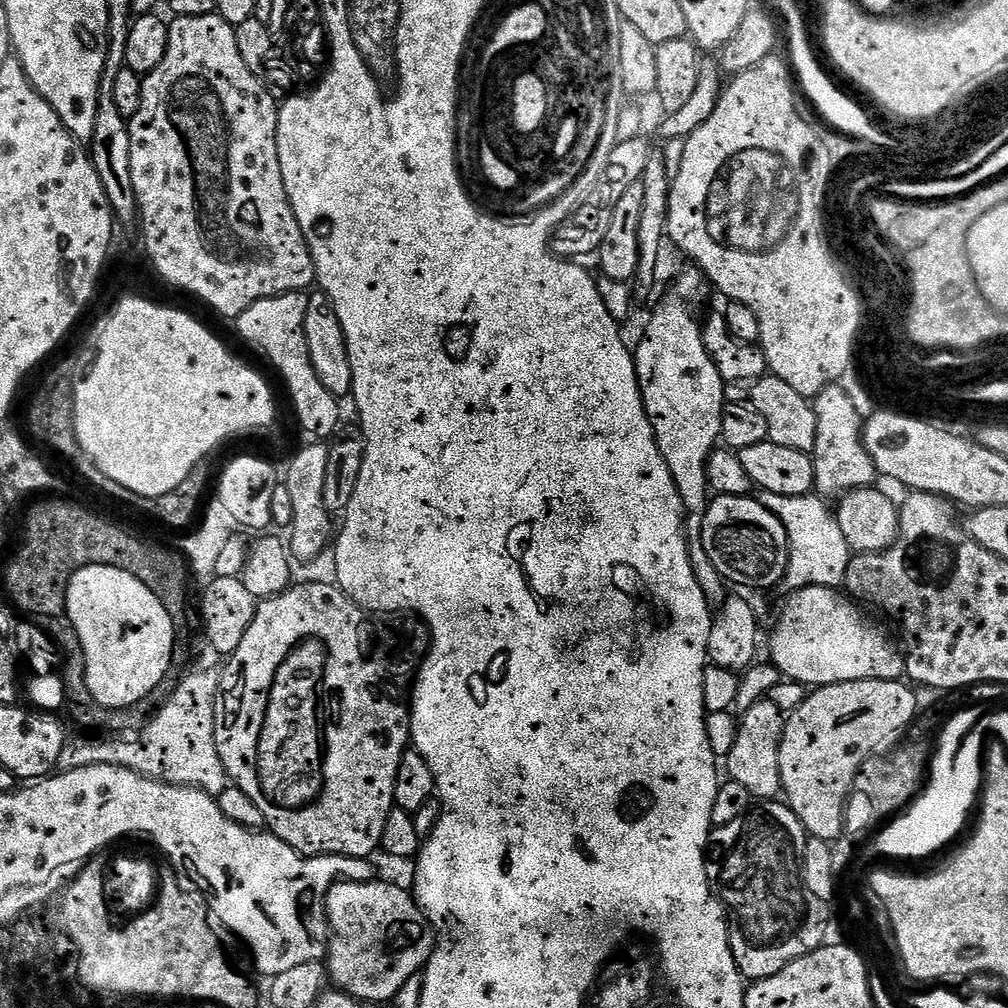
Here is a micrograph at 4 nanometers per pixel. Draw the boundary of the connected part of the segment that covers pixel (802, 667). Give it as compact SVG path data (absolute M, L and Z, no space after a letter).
M797 588L789 596L772 628L770 660L781 677L805 686L823 686L855 680L900 680L905 675L903 651L892 648L887 634L879 632L843 591Z

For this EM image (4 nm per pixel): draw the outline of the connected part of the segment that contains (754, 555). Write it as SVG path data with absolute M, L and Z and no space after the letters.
M716 496L715 499L709 503L708 513L704 515L702 542L704 543L706 554L710 554L710 562L714 562L714 566L718 566L718 574L722 574L729 585L745 584L748 588L772 588L775 584L779 585L781 581L783 581L786 570L788 569L787 531L784 529L779 518L776 517L766 506L760 504L759 499L753 498L752 496Z

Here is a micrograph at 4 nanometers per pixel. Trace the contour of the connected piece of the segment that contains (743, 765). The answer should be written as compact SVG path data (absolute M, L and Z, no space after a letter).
M767 698L750 706L739 717L740 729L738 738L734 738L734 750L726 758L727 779L738 782L738 786L746 786L750 794L760 802L772 802L781 795L782 770L780 769L780 747L784 737L786 713L778 710L774 702Z

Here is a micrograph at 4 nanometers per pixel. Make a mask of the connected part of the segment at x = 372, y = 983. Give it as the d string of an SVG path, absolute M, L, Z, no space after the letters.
M383 878L366 882L350 882L341 880L333 886L324 897L323 907L326 909L326 924L338 939L332 944L332 952L327 953L326 967L330 980L339 991L355 996L357 1001L373 1000L380 1004L383 1000L395 1001L398 990L410 982L412 976L423 973L432 957L434 933L431 924L424 916L424 911L417 904L415 895L396 884L387 884Z

